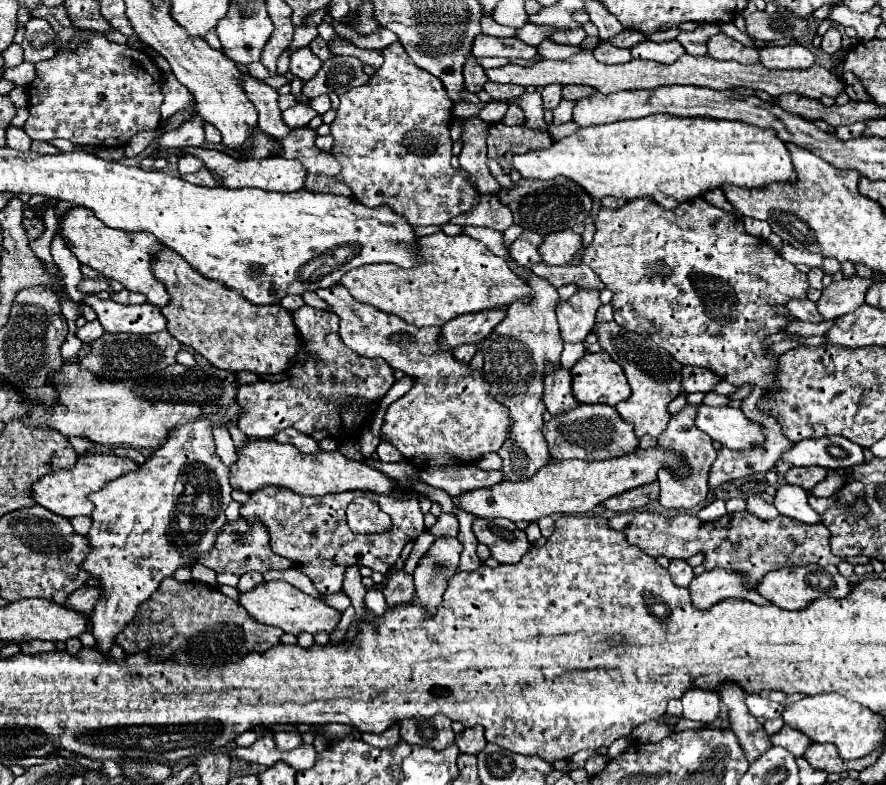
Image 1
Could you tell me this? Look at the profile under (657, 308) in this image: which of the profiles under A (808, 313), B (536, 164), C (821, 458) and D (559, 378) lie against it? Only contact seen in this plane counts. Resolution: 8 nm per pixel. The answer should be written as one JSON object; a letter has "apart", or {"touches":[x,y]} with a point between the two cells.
{"A":{"touches":[787,303]},"B":{"touches":[664,206]},"C":{"touches":[785,451]},"D":"apart"}

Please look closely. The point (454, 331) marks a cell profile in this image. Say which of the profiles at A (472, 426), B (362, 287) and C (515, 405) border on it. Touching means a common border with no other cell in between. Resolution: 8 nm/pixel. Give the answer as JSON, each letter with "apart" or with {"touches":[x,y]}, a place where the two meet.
{"A":{"touches":[437,337]},"B":{"touches":[472,313]},"C":{"touches":[495,326]}}

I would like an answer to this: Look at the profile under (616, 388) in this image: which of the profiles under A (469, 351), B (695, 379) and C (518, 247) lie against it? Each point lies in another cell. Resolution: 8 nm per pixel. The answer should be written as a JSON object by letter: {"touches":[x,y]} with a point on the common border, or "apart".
{"A":"apart","B":"apart","C":"apart"}

